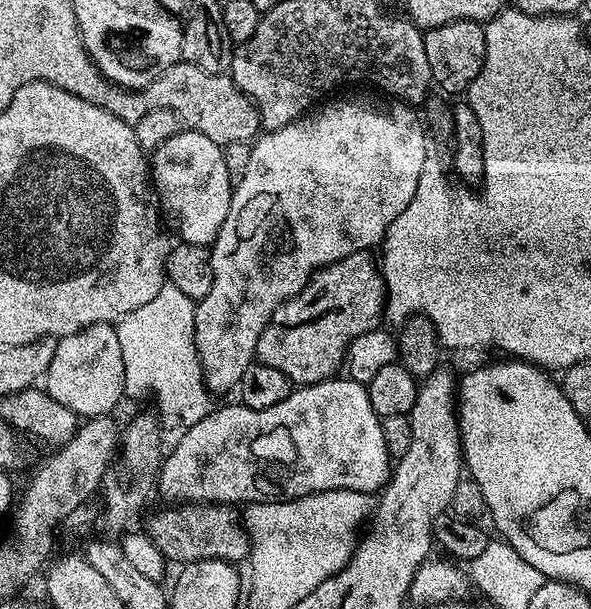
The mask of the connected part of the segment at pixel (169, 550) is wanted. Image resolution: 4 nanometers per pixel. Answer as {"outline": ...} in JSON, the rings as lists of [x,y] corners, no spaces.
{"outline":[[[183,503],[175,511],[158,511],[144,526],[144,534],[160,549],[171,564],[198,563],[201,559],[219,559],[241,564],[249,556],[250,538],[242,525],[239,508],[224,503]]]}

